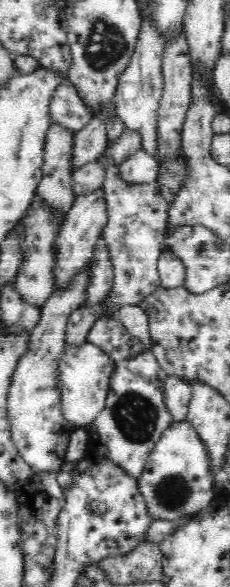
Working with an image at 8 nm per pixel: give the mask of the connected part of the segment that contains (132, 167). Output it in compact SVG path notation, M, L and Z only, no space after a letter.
M145 148L138 149L121 162L121 176L130 182L151 183L159 178L160 164L154 154Z

